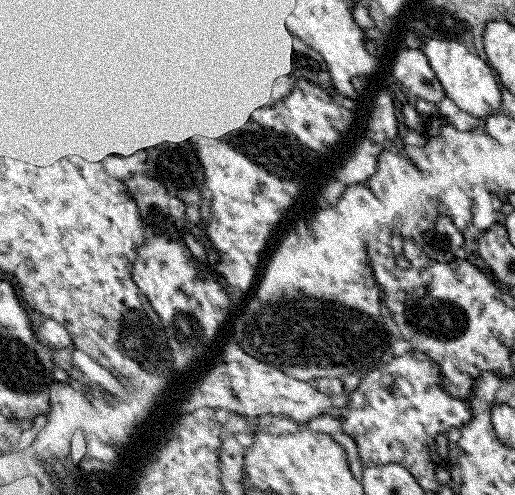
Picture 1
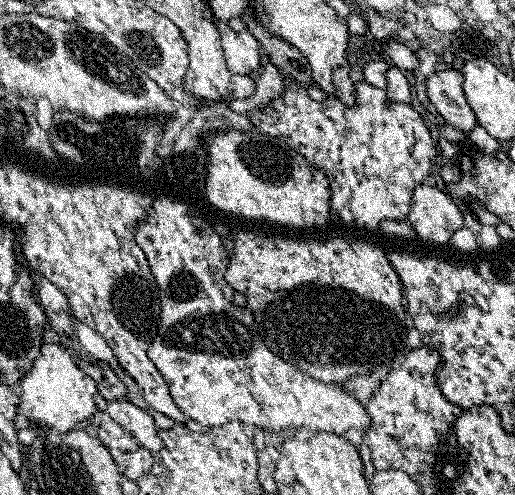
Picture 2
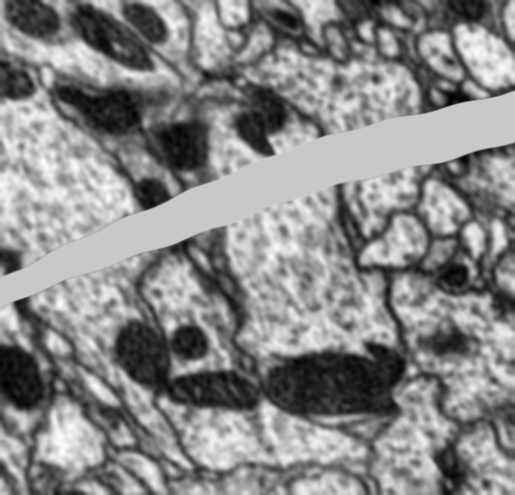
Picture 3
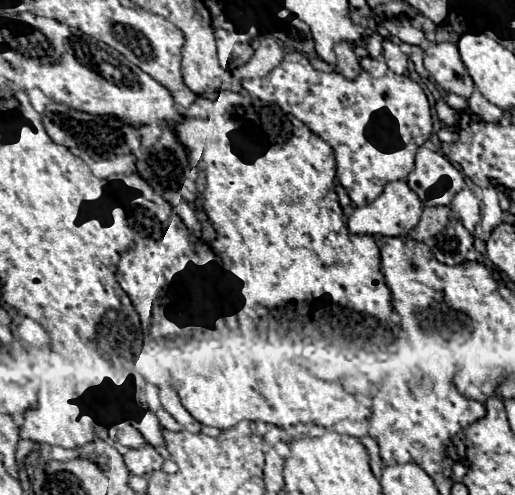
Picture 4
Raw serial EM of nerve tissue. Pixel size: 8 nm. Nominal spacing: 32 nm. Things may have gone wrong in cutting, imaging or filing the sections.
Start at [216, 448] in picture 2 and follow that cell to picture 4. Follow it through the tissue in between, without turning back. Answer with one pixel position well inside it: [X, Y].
[222, 478]

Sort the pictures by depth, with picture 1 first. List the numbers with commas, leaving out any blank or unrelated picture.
1, 4, 3, 2

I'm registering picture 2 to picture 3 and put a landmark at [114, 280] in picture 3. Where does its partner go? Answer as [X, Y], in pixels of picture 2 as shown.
[109, 224]

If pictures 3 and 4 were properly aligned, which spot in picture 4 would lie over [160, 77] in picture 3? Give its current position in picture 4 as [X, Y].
[150, 97]

